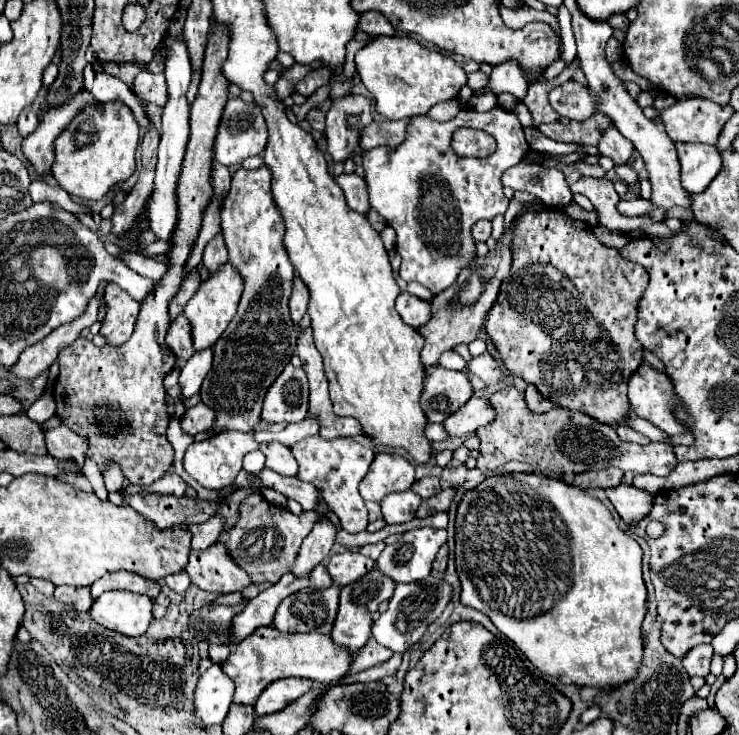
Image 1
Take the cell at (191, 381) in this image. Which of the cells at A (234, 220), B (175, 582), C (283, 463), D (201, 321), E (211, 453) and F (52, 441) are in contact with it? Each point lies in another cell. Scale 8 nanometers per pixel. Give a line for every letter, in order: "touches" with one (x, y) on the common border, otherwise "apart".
A: touches (209, 370)
B: apart
C: apart
D: touches (203, 349)
E: apart
F: apart

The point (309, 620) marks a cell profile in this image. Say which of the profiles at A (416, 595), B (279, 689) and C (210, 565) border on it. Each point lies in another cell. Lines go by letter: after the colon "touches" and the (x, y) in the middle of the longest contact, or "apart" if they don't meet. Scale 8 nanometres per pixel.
A: apart
B: apart
C: apart

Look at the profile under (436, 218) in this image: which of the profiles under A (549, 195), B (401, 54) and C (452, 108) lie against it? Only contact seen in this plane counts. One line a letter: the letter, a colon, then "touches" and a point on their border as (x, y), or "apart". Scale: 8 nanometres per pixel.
A: touches (507, 169)
B: touches (417, 114)
C: touches (444, 121)

